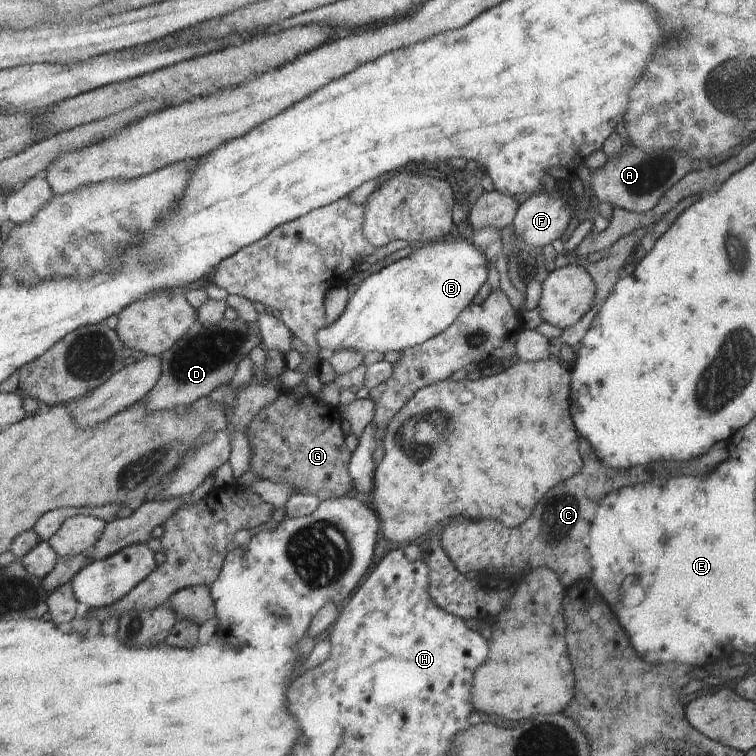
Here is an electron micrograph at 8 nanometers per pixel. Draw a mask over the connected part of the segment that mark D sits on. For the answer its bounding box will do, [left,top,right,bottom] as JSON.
[145,319,261,412]

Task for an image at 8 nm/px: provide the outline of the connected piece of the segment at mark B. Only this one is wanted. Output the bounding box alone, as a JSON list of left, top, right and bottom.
[316,232,488,357]

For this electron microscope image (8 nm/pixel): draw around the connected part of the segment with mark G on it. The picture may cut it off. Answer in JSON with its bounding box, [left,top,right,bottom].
[246,391,352,502]

